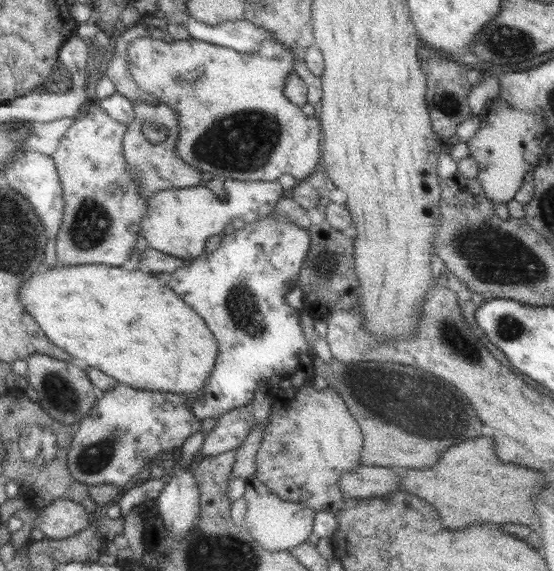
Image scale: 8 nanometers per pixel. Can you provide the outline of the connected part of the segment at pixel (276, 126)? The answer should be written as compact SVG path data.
M142 37L133 39L126 48L126 60L130 77L135 81L137 87L151 93L159 99L160 104L166 104L172 111L177 113L178 137L174 146L175 154L184 162L198 171L208 172L212 175L223 177L224 179L262 180L274 181L278 177L287 173L296 179L297 182L307 179L314 171L314 167L321 158L321 125L317 117L305 115L300 107L290 103L283 94L283 85L286 75L293 72L293 59L296 57L292 48L279 43L273 37L263 39L259 43L259 48L251 53L233 53L226 49L220 49L213 43L206 43L197 39L188 38L185 40L173 40L166 43L158 38Z

